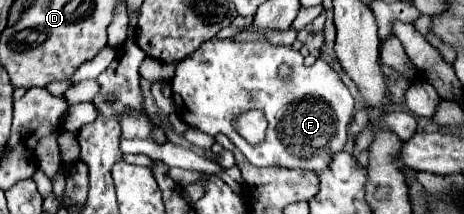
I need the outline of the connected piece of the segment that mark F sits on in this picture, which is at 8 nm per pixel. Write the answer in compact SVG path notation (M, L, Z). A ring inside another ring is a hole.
M210 39L202 43L198 51L188 55L176 65L176 73L170 81L172 85L172 101L176 113L184 123L196 127L208 135L224 133L232 139L232 143L244 153L244 157L256 167L286 167L286 169L308 169L320 173L328 167L332 155L344 149L348 139L348 125L354 115L354 99L348 87L342 83L340 75L322 59L316 59L314 65L306 67L300 51L292 47L274 47L268 41L234 41L234 39ZM280 65L288 65L292 75L282 79L278 75ZM260 109L266 115L268 129L266 137L258 145L246 143L246 139L234 131L236 117L244 111Z

